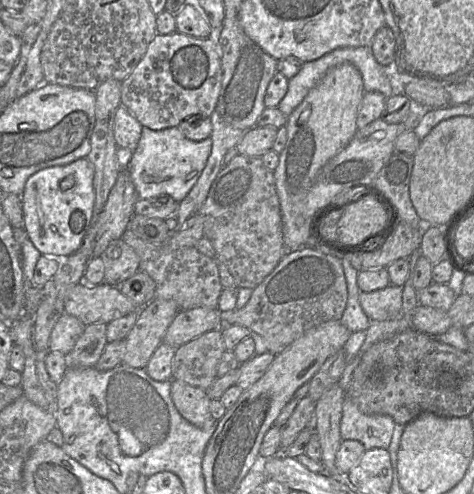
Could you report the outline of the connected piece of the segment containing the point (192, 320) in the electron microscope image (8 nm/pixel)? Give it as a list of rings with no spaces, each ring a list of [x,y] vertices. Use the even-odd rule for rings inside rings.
[[[218,308],[180,310],[169,325],[162,342],[178,348],[208,331],[223,327],[223,314]]]

